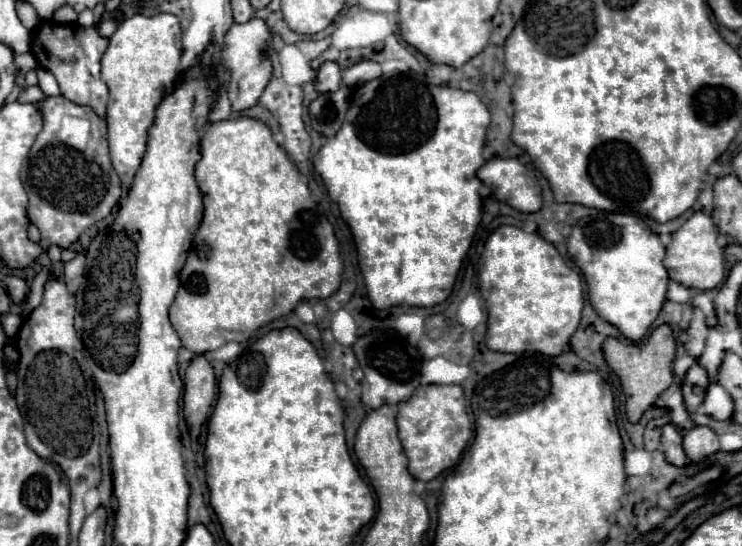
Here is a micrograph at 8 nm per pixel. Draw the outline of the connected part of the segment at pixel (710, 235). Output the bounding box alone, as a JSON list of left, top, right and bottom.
[665,211,723,289]

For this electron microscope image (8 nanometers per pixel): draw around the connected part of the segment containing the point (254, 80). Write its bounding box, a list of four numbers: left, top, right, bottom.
[219,17,271,111]

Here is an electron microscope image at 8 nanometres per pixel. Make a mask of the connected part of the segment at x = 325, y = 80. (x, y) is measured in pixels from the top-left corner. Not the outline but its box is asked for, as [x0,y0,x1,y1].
[315,61,341,93]

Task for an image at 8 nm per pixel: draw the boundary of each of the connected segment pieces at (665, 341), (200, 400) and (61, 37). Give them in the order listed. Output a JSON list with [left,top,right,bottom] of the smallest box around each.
[[603,325,675,423],[183,355,215,427],[31,21,109,115]]

